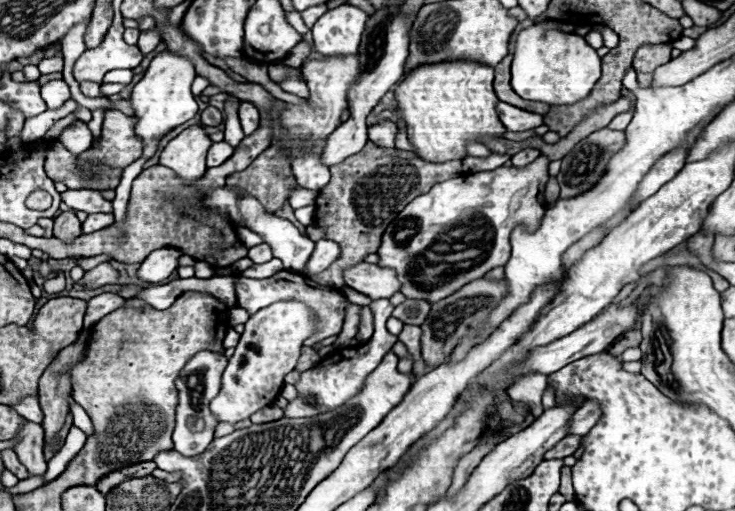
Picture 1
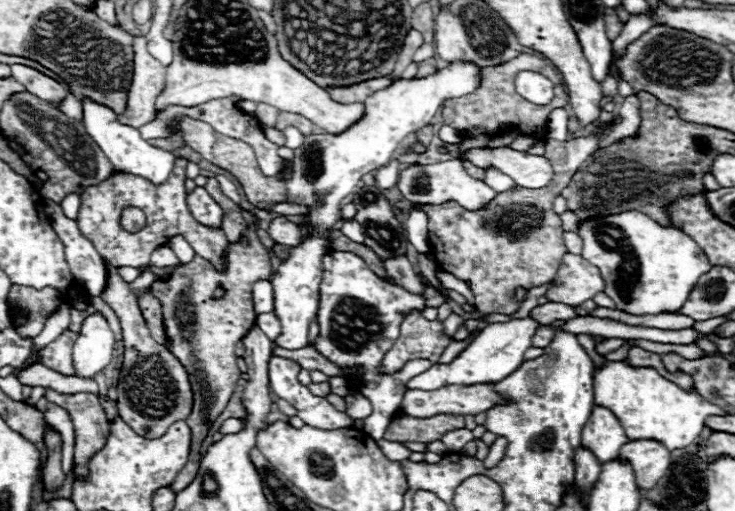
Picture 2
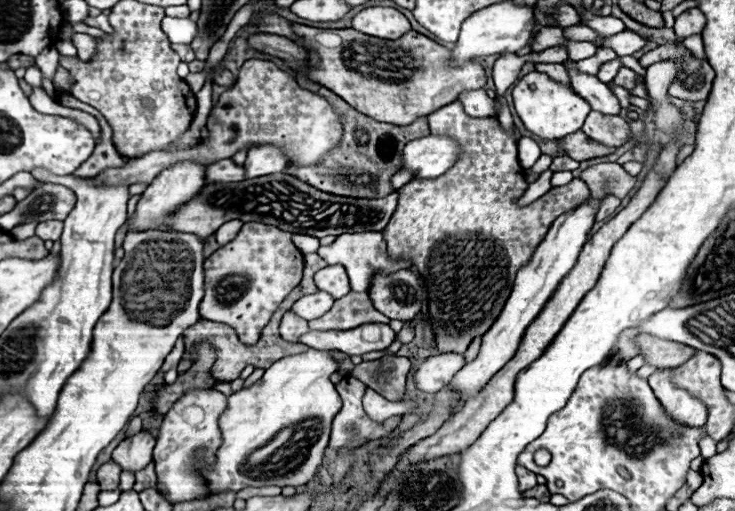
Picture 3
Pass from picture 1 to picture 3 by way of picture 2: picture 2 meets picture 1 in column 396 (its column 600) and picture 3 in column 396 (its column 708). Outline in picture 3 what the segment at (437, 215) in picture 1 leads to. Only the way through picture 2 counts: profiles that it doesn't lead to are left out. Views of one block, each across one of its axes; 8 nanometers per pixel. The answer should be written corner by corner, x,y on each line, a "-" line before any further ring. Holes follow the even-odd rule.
366,232
366,234
342,234
336,238
330,246
320,246
318,256
322,256
328,264
342,264
348,272
350,286
354,292
368,292
370,288
370,276
376,272
394,272
400,268
410,268
410,262
390,262
390,256
386,252
386,242
380,232

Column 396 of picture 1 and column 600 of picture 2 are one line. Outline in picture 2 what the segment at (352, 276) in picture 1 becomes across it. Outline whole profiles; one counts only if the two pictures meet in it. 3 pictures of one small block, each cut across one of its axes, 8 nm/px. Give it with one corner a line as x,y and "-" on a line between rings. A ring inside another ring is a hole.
566,252
560,270
554,276
554,284
548,286
544,296
550,302
582,304
602,290
604,290
604,280
600,278
598,268
586,262
582,256

